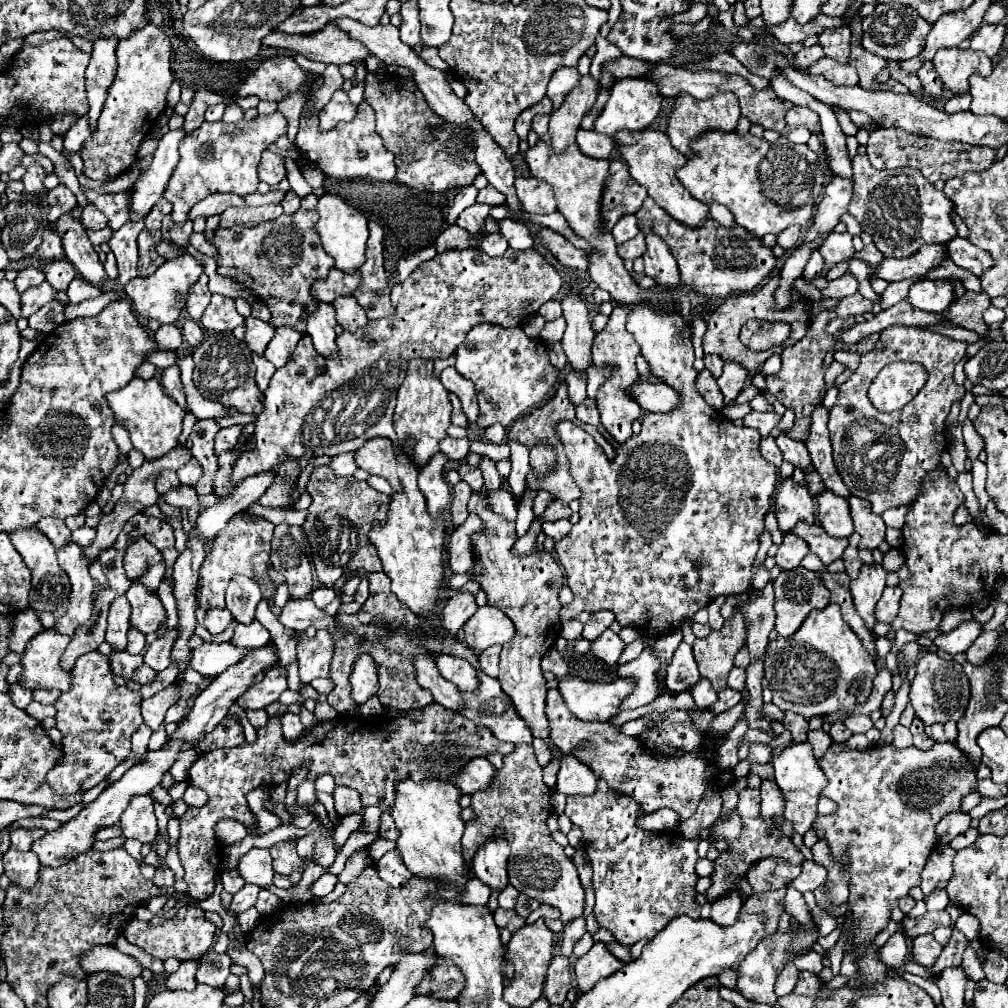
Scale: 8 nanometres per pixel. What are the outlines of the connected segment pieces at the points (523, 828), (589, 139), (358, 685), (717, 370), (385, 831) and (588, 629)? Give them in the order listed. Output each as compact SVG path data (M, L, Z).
M516 745L514 753L504 757L504 767L496 773L492 783L482 791L472 793L470 797L470 807L476 815L476 821L466 823L462 835L466 867L472 865L472 857L482 847L482 843L496 837L496 829L502 829L500 837L504 837L512 849L508 855L510 885L530 899L536 899L538 903L560 909L562 923L584 915L584 889L580 885L578 871L574 863L564 855L564 849L550 837L550 831L546 827L546 819L552 813L552 789L548 789L542 781L542 769L536 763L532 745Z
M584 129L578 131L576 143L580 151L592 159L610 159L614 149L614 141L608 135L596 131L584 131Z
M370 655L356 657L356 663L352 665L352 673L350 673L350 685L352 685L352 699L358 705L362 705L378 691L378 671Z
M704 355L704 363L706 363L706 369L714 375L714 379L718 379L722 375L724 361L718 355Z
M388 811L382 813L382 823L380 823L380 831L378 831L378 833L380 833L380 837L386 839L386 841L396 841L398 835L400 835L400 831L396 829L394 819L392 819L392 815L390 815Z
M598 611L590 617L590 621L584 625L584 631L582 631L582 639L588 639L588 641L594 641L604 629L608 629L614 621L614 615L610 611Z

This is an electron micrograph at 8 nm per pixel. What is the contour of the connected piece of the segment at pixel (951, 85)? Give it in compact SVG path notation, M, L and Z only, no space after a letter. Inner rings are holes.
M942 47L932 63L944 87L954 95L968 91L968 77L972 73L980 73L982 77L992 73L992 61L982 51L972 49Z

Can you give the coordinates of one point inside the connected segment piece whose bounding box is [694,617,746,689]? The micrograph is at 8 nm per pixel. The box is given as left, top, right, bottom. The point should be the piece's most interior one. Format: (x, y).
(714, 654)

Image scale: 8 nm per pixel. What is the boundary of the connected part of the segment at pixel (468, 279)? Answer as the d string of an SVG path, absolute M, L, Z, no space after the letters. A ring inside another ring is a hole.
M508 247L508 251L506 251L502 257L490 257L490 255L486 255L486 253L480 251L480 249L462 249L462 251L456 249L456 251L444 251L444 253L436 255L434 259L422 263L422 265L420 265L414 273L410 273L410 277L402 283L402 289L404 289L404 291L402 291L402 297L400 297L396 315L390 317L390 319L368 321L366 327L364 327L364 329L358 329L356 333L344 331L342 335L338 335L338 337L336 337L336 345L338 345L338 355L336 355L336 357L326 359L326 357L322 357L320 353L316 353L316 349L312 347L312 339L310 339L308 333L298 341L298 345L296 345L296 349L294 349L294 353L292 353L292 359L290 359L284 367L276 369L276 373L274 373L272 379L270 379L268 389L262 391L262 395L260 395L260 399L262 399L262 403L264 403L264 411L258 415L258 419L256 419L256 423L254 423L254 427L256 427L256 429L254 429L254 449L240 453L238 461L232 465L232 479L230 479L230 483L236 487L236 485L238 485L240 481L244 481L246 477L252 477L252 475L258 475L258 473L262 473L262 471L268 471L268 469L272 467L272 463L278 463L280 459L288 459L288 457L292 457L292 455L304 457L304 459L310 459L310 457L316 457L316 455L334 457L334 455L340 455L340 453L350 453L350 451L360 449L360 447L362 447L368 439L372 439L372 437L388 437L388 439L396 441L396 431L394 431L394 425L392 425L392 415L394 415L394 407L396 407L396 391L398 391L400 383L404 381L406 367L408 367L408 361L410 361L410 359L416 359L416 357L422 357L422 359L446 359L446 357L450 357L450 355L456 351L456 347L464 341L466 333L468 333L474 325L480 325L480 323L492 323L492 325L500 325L500 327L520 327L528 315L538 313L540 305L544 305L546 301L554 299L554 297L558 295L560 287L562 287L562 279L560 279L560 275L558 275L558 271L546 261L544 255L540 255L536 249L516 251L516 249Z

